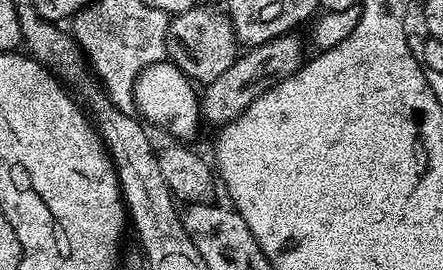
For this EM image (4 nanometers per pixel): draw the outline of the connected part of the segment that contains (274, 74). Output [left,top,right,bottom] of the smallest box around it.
[199,32,306,128]

